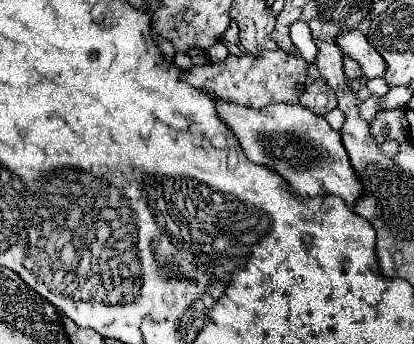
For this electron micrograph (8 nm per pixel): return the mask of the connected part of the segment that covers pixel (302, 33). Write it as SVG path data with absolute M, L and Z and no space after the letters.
M296 22L290 26L290 38L294 42L294 46L300 50L302 58L312 64L312 60L316 58L318 50L316 50L316 44L312 40L312 34L310 34L310 28L304 24L304 22Z

